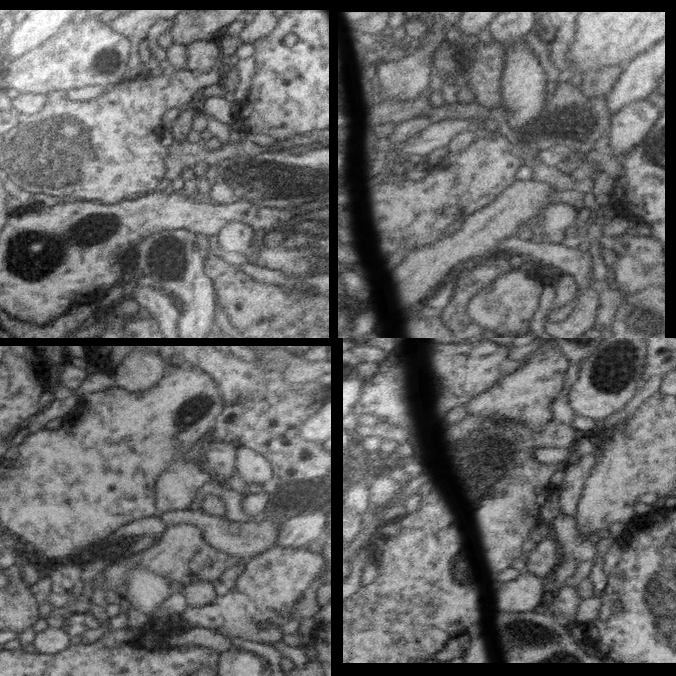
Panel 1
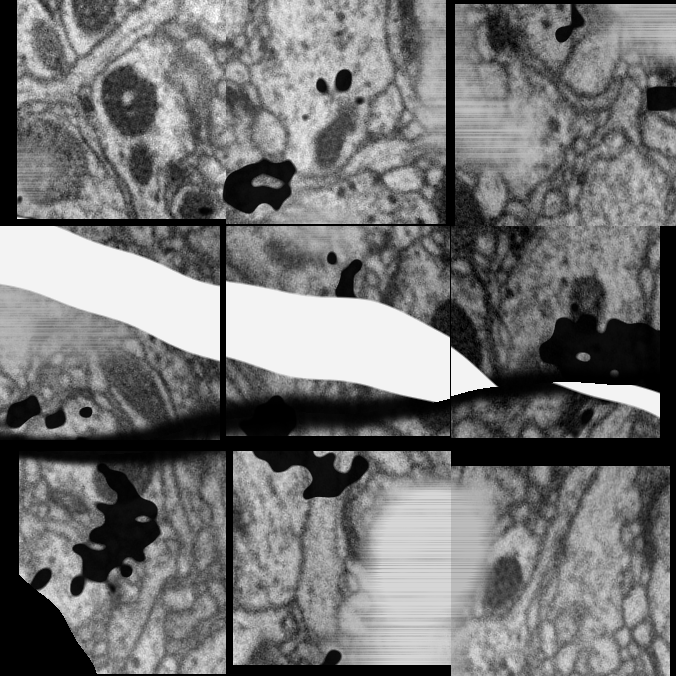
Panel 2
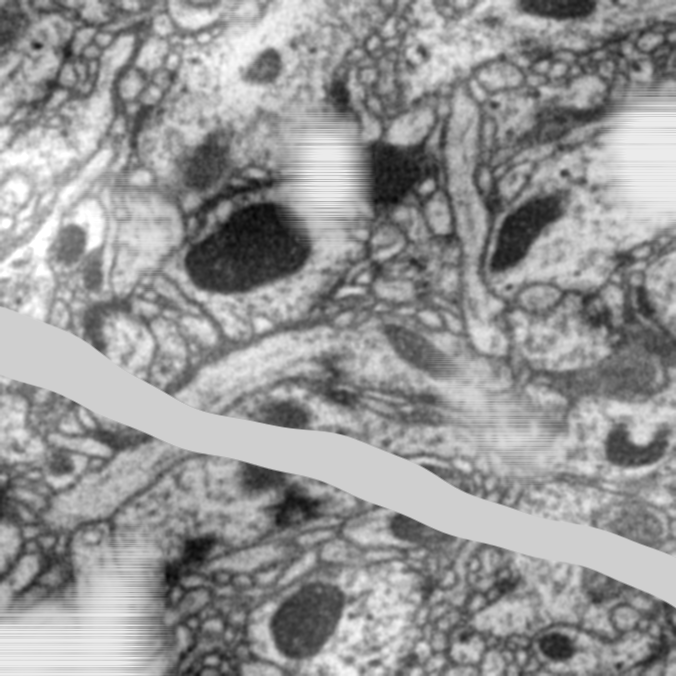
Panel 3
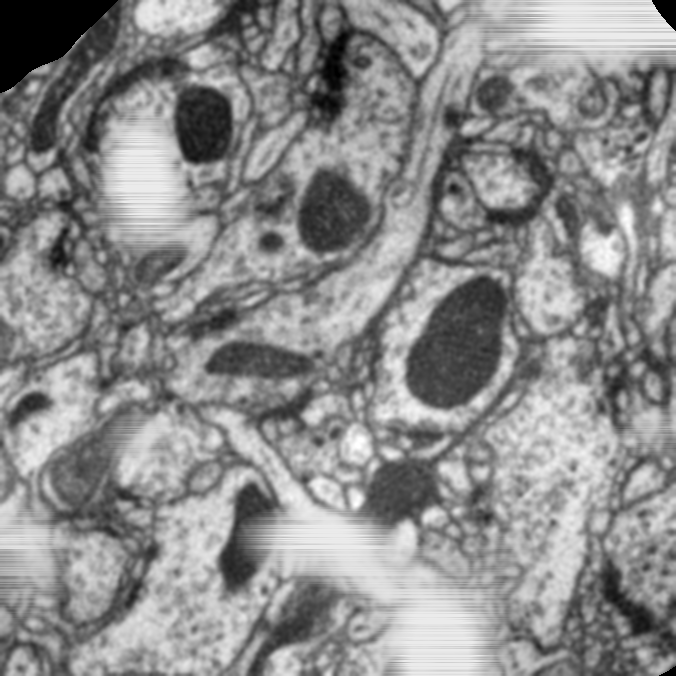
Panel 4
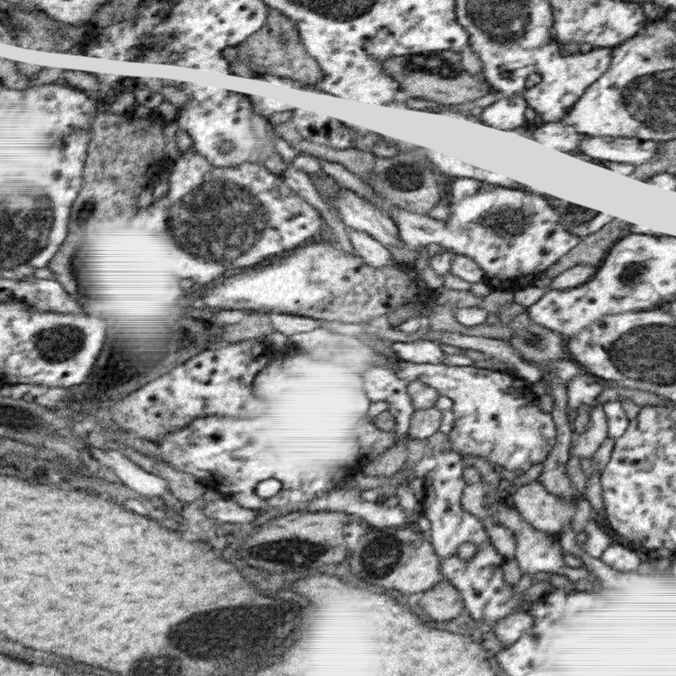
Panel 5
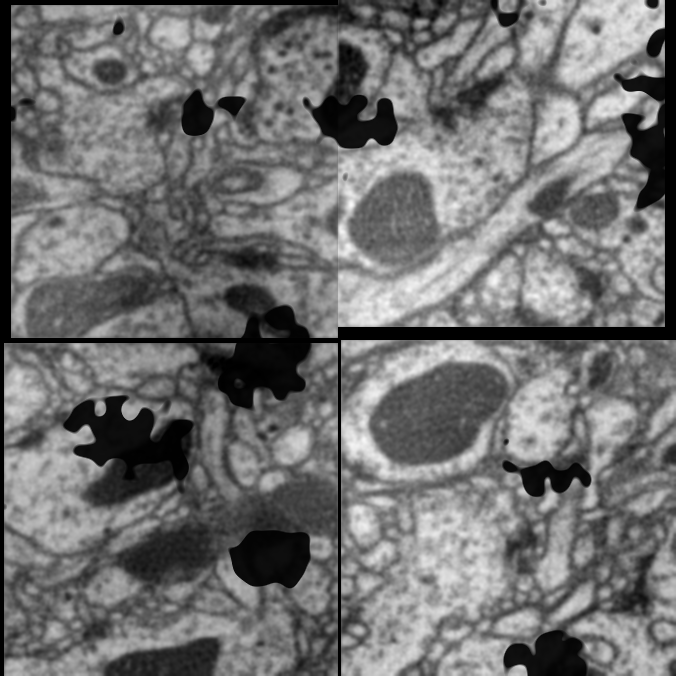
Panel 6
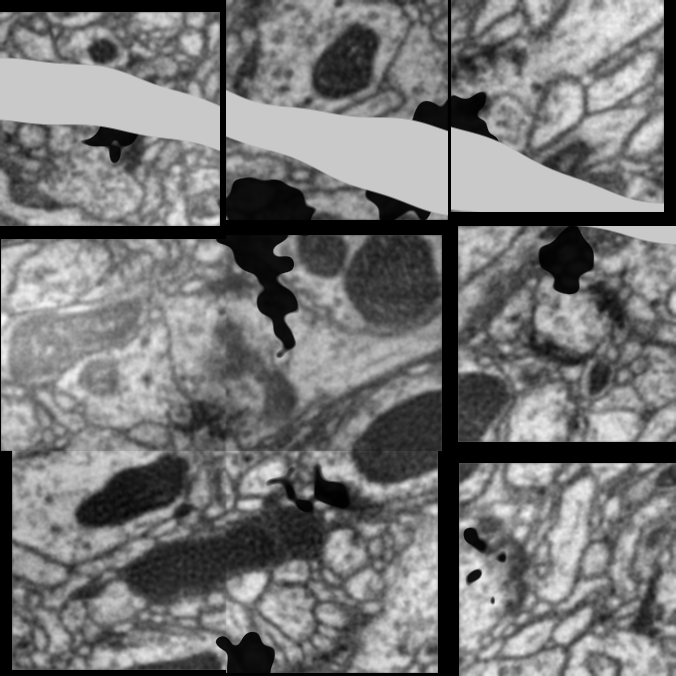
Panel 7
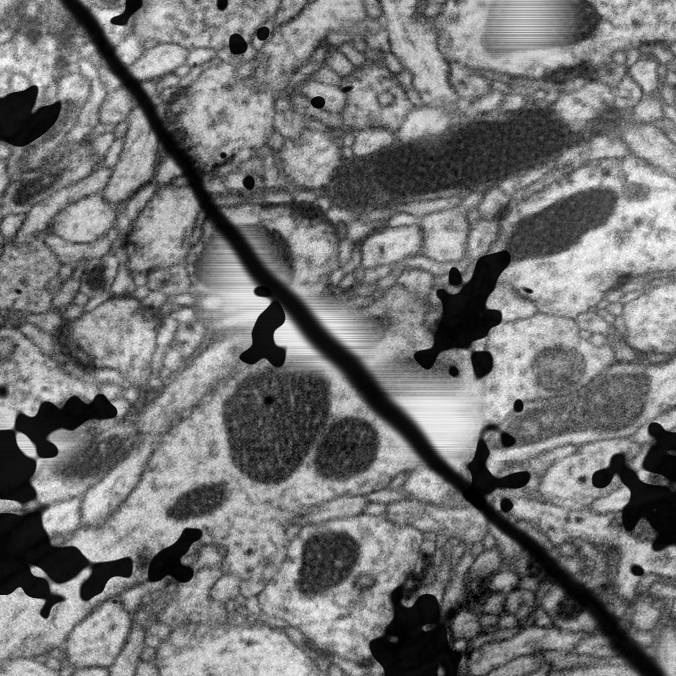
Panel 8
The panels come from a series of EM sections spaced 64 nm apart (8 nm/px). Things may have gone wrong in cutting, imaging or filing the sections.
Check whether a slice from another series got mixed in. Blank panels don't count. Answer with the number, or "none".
5

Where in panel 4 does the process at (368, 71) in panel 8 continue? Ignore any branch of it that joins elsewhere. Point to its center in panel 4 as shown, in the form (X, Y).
(447, 554)

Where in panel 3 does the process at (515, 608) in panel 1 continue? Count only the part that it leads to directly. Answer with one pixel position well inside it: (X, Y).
(149, 57)

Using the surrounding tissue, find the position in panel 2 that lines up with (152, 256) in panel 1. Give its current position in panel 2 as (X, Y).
(190, 195)

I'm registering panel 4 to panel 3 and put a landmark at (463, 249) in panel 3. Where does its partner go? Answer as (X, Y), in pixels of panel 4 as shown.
(289, 477)

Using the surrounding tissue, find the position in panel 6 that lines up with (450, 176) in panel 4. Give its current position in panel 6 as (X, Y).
(509, 254)

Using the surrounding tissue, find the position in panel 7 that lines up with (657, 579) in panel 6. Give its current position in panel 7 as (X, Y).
(661, 594)

